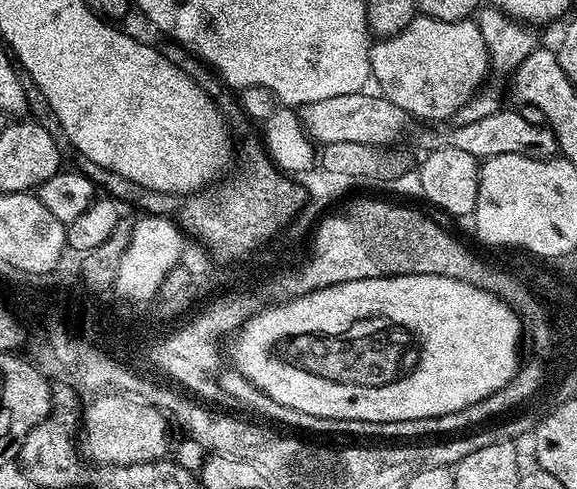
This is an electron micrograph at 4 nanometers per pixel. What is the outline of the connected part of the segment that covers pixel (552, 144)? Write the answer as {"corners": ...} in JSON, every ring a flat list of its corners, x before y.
{"corners":[[499,110,496,114,488,114,488,118,480,118,480,122,469,123,468,126,451,127,450,133,422,132,418,136,418,144,422,150,435,148,464,150,464,154,472,154,479,162,491,160,500,154,520,154,537,160,549,160,559,155,558,140,549,127,524,122,521,111,506,111]]}

